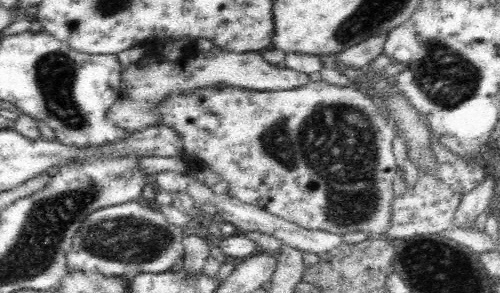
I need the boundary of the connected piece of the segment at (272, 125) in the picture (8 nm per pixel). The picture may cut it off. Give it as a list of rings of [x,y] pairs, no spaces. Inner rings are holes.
[[[310,80],[304,85],[297,86],[296,89],[276,90],[274,92],[255,92],[232,87],[200,88],[199,91],[168,96],[163,101],[162,116],[159,117],[158,125],[162,127],[165,125],[177,131],[184,152],[182,159],[188,168],[193,170],[208,168],[210,171],[218,173],[220,179],[228,183],[226,195],[235,197],[248,205],[262,207],[268,210],[268,213],[296,223],[304,229],[330,231],[342,236],[353,231],[362,231],[369,236],[380,236],[384,231],[388,231],[388,227],[392,223],[392,201],[395,197],[392,183],[396,179],[396,171],[399,168],[392,150],[392,139],[396,133],[392,125],[376,108],[370,94],[360,87],[340,87],[324,80]]]

